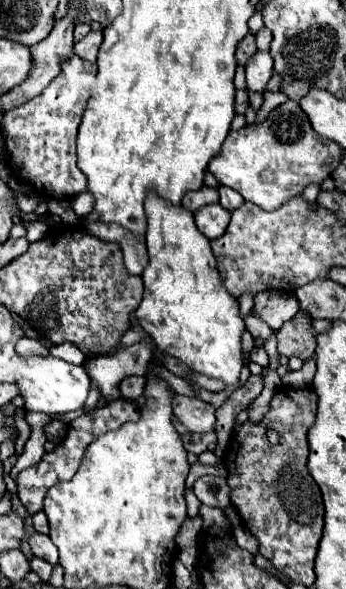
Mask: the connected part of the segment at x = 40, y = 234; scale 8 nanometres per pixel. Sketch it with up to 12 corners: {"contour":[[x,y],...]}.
{"contour":[[23,219],[30,243],[43,239],[49,227],[43,222]]}

